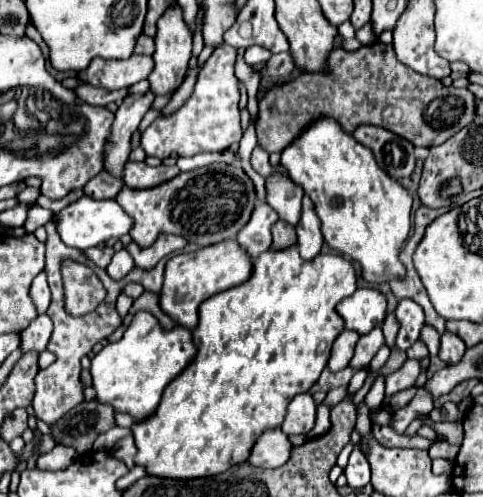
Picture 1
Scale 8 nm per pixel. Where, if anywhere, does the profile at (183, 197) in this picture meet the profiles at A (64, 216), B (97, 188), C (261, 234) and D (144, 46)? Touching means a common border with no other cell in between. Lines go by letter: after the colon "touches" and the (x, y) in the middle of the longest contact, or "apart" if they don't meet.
A: touches (126, 213)
B: touches (120, 190)
C: touches (248, 220)
D: apart

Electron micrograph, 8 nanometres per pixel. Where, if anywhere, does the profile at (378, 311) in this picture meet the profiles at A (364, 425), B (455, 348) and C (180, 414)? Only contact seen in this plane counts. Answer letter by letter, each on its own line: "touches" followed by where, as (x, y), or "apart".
A: apart
B: apart
C: touches (337, 311)

